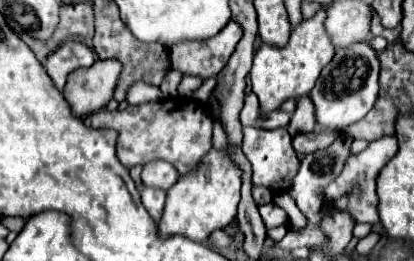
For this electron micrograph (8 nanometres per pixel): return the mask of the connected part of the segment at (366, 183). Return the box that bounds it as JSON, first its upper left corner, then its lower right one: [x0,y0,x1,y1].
[324,135,398,225]

